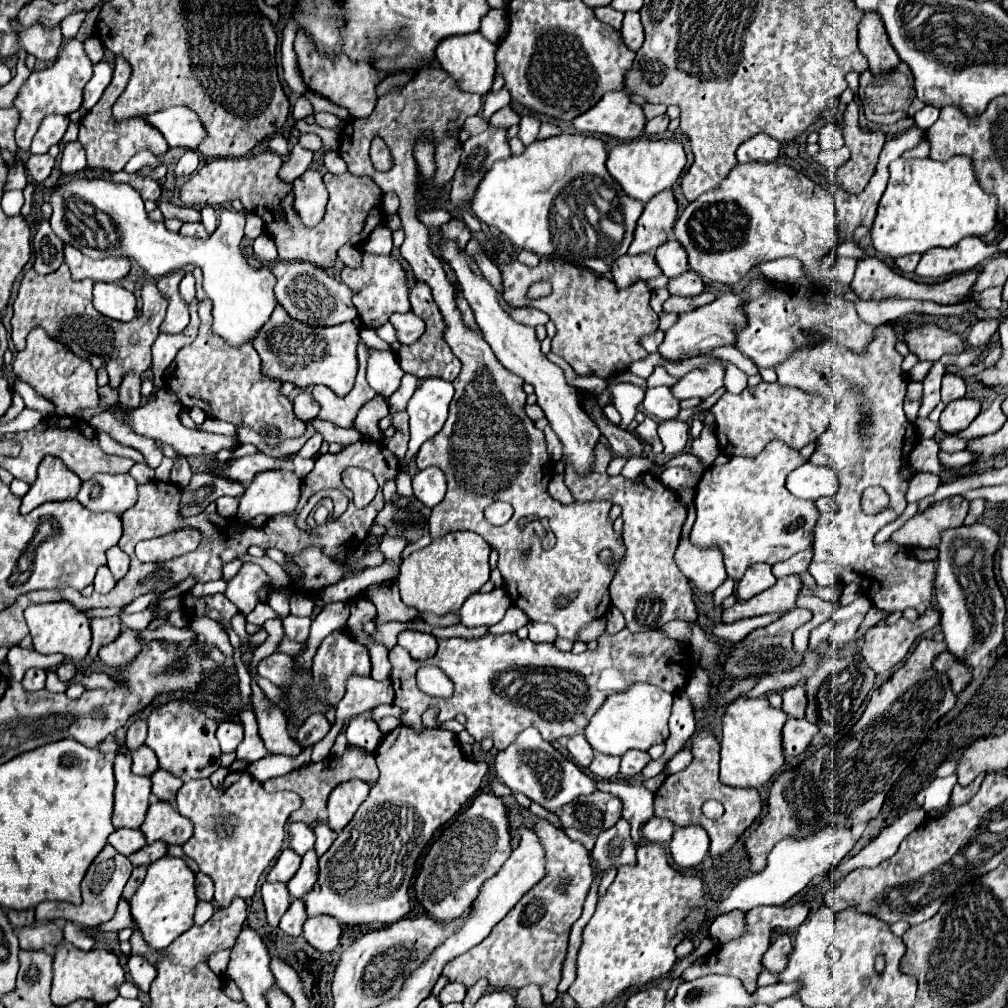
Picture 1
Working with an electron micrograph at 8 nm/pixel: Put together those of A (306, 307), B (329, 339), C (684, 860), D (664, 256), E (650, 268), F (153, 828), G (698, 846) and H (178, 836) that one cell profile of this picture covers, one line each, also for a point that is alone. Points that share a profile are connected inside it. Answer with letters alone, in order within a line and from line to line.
A
B
C G
D
E
F H

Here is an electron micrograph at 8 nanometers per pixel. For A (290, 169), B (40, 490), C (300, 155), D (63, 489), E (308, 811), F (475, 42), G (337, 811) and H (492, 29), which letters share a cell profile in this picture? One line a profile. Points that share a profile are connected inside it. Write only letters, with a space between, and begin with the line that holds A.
A C
B D
E
F
G
H

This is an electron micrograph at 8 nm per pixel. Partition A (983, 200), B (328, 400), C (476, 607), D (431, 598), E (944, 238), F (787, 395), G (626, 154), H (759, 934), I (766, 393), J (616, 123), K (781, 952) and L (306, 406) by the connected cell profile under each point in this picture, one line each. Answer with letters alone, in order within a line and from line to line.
A E
B
C
D
F I
G
H
J
K
L

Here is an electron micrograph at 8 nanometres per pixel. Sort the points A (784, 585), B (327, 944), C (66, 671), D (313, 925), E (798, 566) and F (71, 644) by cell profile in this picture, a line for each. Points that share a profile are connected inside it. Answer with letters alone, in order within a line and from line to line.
A
B D
C
E
F

